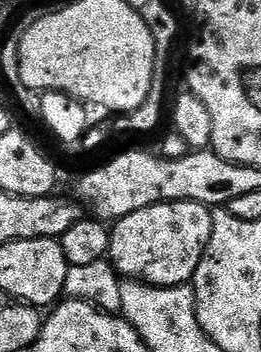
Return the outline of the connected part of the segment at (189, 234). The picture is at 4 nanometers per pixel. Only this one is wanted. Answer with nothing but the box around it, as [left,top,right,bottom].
[109,200,213,288]

